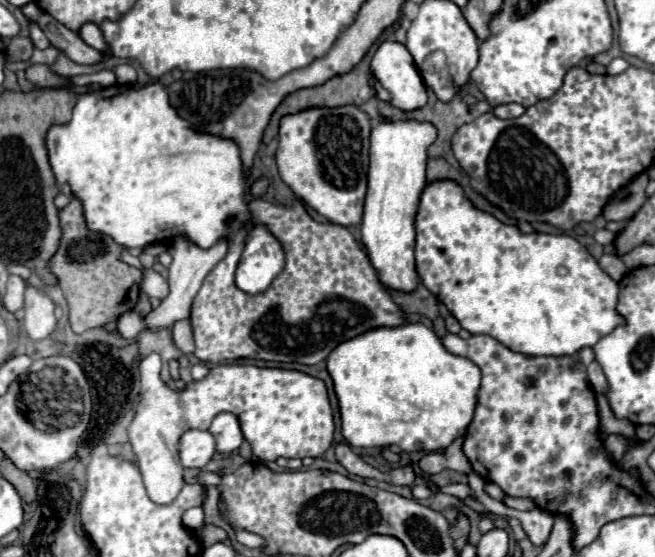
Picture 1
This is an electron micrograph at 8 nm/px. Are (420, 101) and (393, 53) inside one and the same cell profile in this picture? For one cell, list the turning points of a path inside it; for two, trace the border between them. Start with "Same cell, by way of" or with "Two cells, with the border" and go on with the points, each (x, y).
Same cell, by way of (403, 95), (393, 71)

